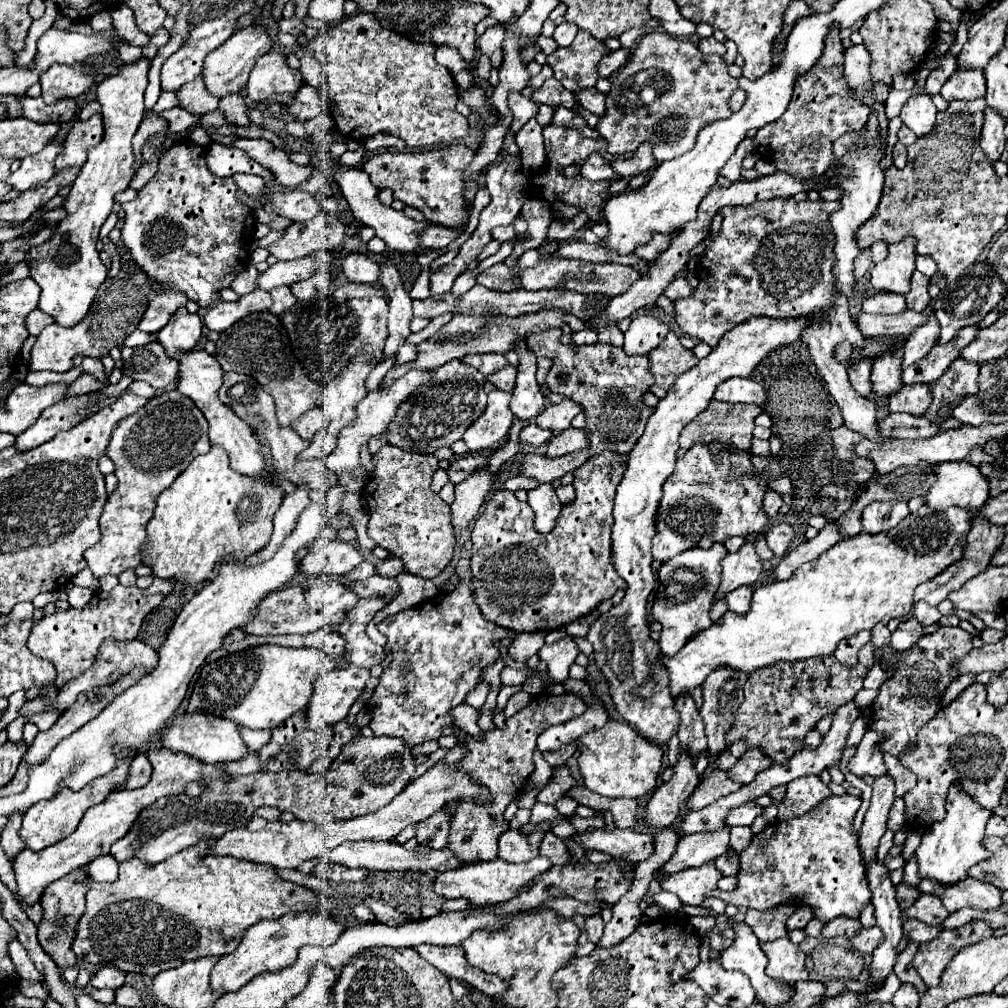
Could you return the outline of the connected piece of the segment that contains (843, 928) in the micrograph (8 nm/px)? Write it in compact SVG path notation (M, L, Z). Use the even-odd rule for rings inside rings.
M837 916L837 918L829 920L827 924L823 924L821 934L823 934L825 938L835 938L835 936L847 936L847 938L853 938L853 932L857 932L857 928L861 928L859 918Z

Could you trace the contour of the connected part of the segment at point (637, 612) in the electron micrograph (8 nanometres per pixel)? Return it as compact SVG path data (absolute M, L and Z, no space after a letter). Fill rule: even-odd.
M757 318L739 324L717 344L711 354L699 360L691 370L681 374L675 384L669 388L667 396L659 400L657 408L653 410L643 436L637 440L633 452L627 456L627 470L615 494L613 506L613 534L611 534L611 560L621 578L627 582L625 598L613 606L607 614L601 614L595 624L591 626L587 640L593 644L593 660L605 674L611 686L611 696L619 716L629 722L641 736L655 742L667 742L679 728L679 714L675 710L675 700L669 692L669 674L661 664L661 650L657 642L649 636L649 622L647 622L647 600L653 592L657 580L651 570L651 540L657 534L655 528L655 512L659 508L663 496L663 484L675 470L677 450L679 450L679 434L681 430L699 414L703 412L717 386L735 376L749 376L757 364L775 348L783 344L797 342L801 336L801 328L805 324L815 324L813 320L769 320ZM645 682L655 682L653 694L649 698L635 696L635 688L643 686Z

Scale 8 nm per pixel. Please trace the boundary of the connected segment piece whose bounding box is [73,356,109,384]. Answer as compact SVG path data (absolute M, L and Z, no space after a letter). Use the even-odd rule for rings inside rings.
M75 356L75 358L73 358L73 364L75 364L75 366L79 366L83 372L87 372L87 374L93 374L93 376L97 376L101 382L109 384L109 382L107 382L107 378L105 378L105 372L103 372L103 362L101 362L99 358Z

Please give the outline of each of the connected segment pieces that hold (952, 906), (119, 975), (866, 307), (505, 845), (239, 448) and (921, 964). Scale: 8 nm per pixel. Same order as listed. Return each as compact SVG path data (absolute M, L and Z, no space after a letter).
M971 876L959 880L957 884L939 884L931 878L921 878L921 892L937 896L949 912L957 912L961 908L977 908L977 910L995 910L1001 906L1001 892L989 882L975 880Z
M103 966L99 968L93 978L91 978L91 986L93 988L111 988L111 990L117 990L123 986L123 980L125 980L125 974L121 970L115 970L111 966Z
M881 292L863 302L863 312L869 314L899 314L905 312L905 296L893 292Z
M539 822L531 832L507 830L499 840L499 858L505 862L527 862L539 854L543 836L551 830L551 822Z
M193 350L193 352L179 352L175 356L175 360L179 362L179 382L177 382L177 390L185 396L189 396L195 406L203 412L203 416L209 422L209 440L215 446L225 448L225 452L229 454L229 466L249 478L271 478L271 472L265 464L265 456L261 454L261 446L253 436L253 430L249 428L249 424L245 424L229 406L225 406L217 392L221 388L221 366L217 364L217 360L207 354L205 350Z
M977 920L957 930L941 930L931 942L921 944L913 958L913 966L927 988L939 986L941 974L947 970L953 956L967 944L977 944L989 936L993 936L993 928L985 920Z

